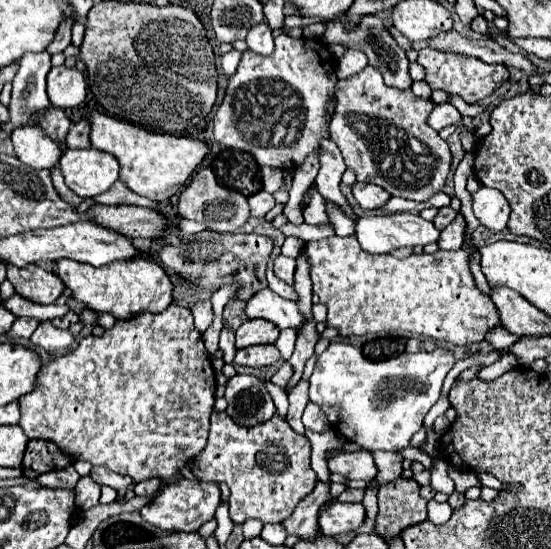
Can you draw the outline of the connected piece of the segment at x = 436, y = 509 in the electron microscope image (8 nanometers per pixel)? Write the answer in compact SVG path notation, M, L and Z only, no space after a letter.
M429 500L427 502L427 518L435 524L445 524L451 518L451 506L447 502L437 502L437 500Z

